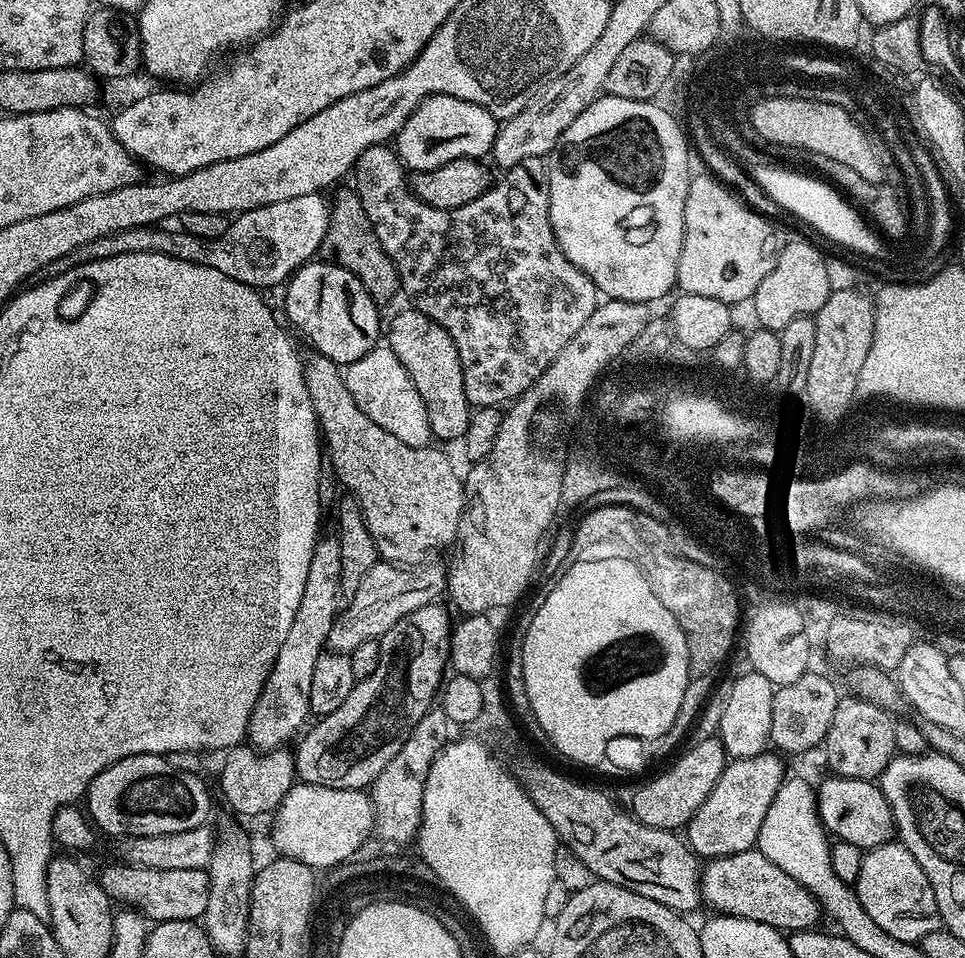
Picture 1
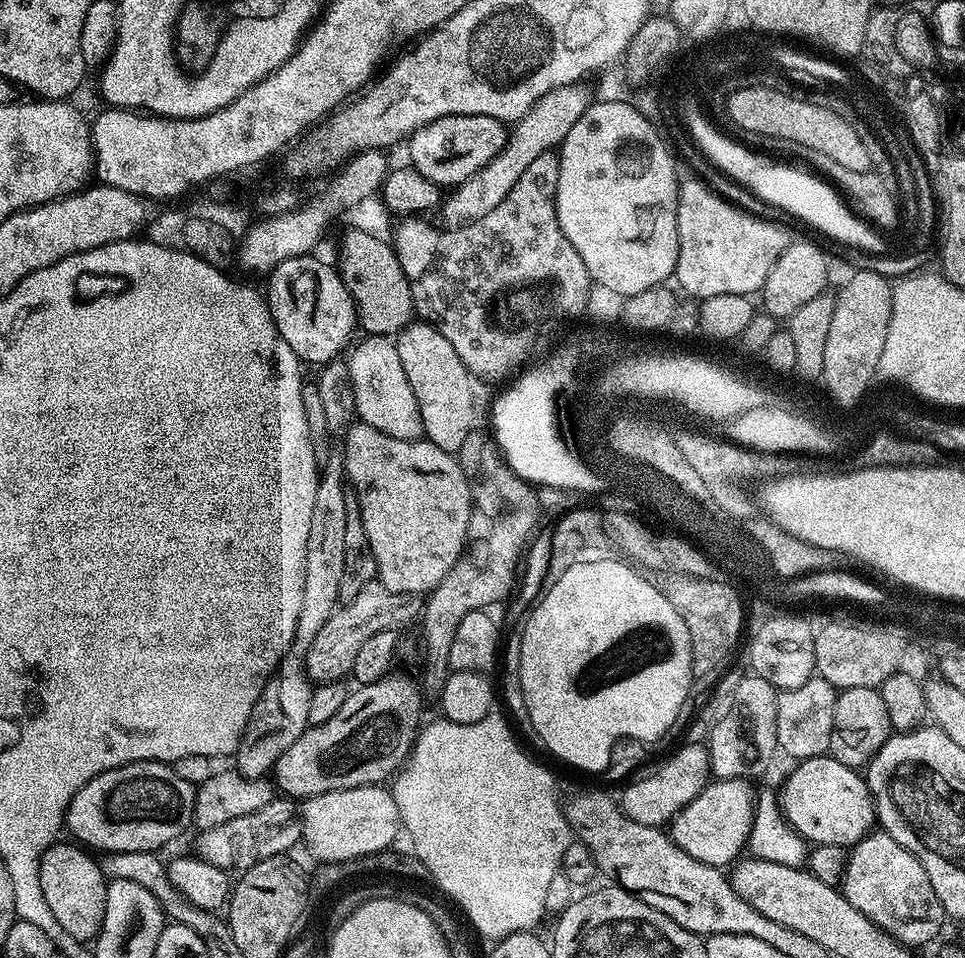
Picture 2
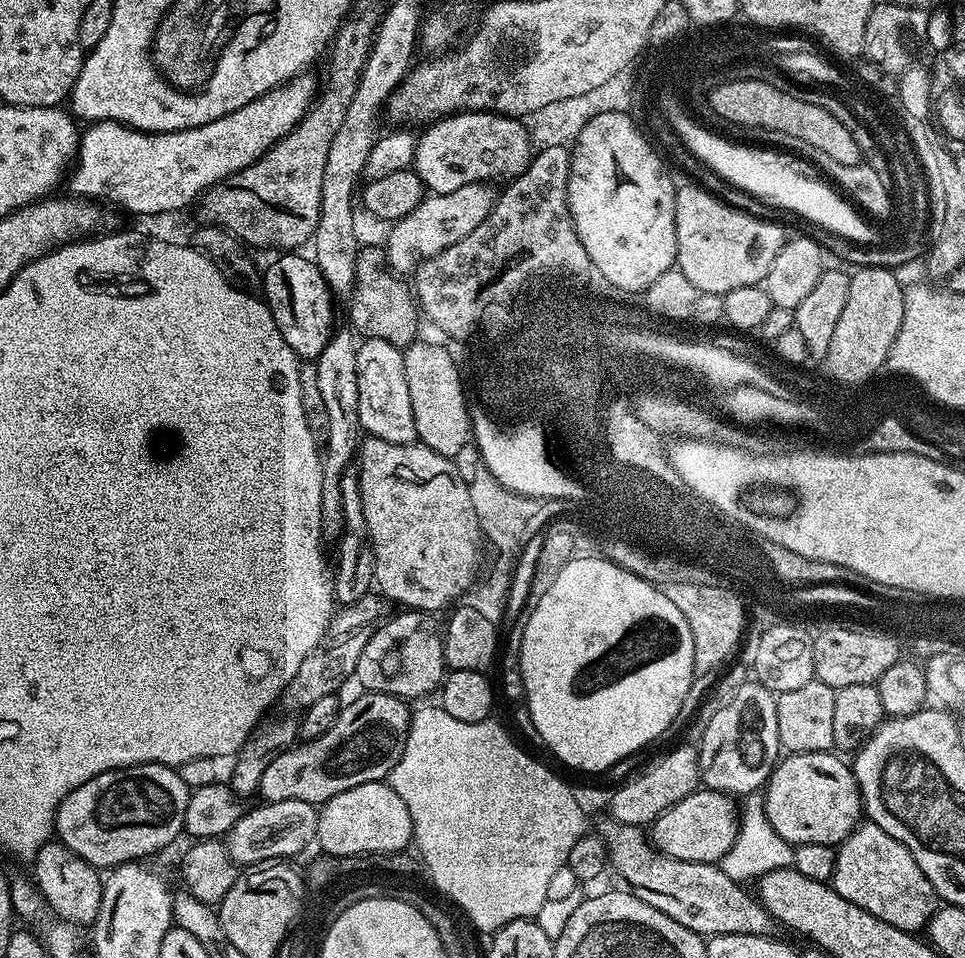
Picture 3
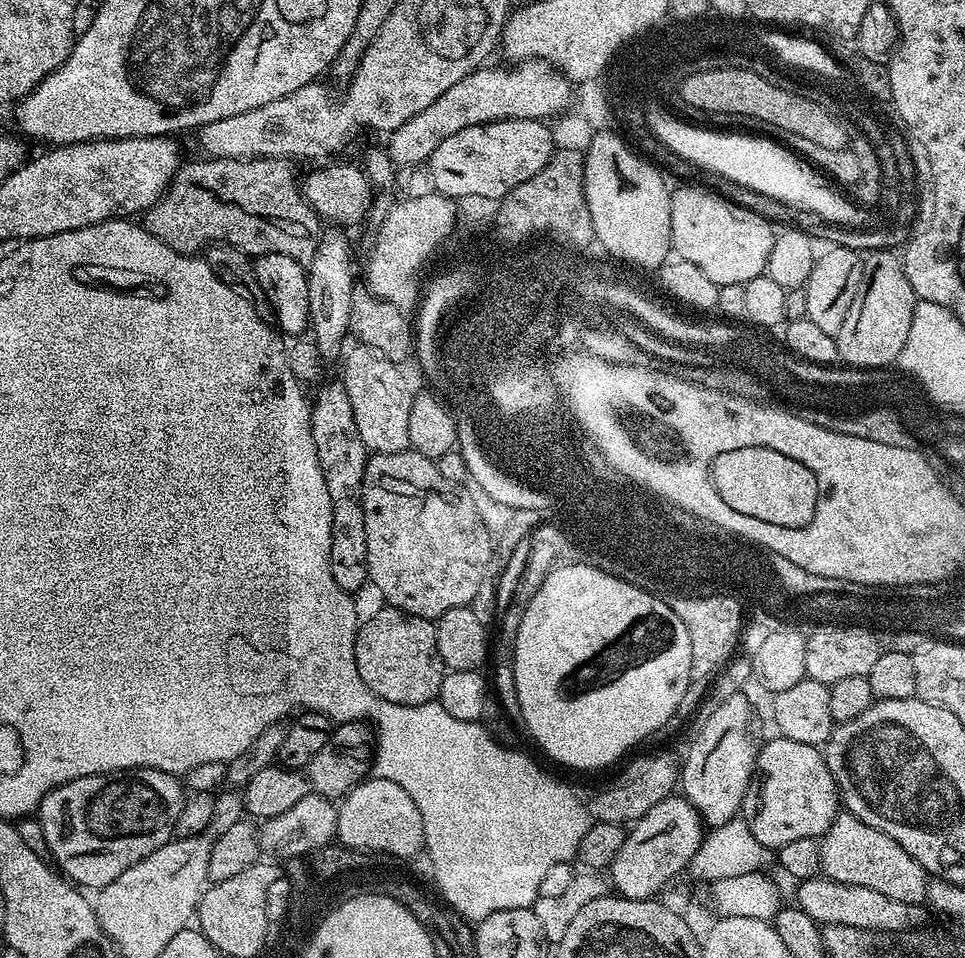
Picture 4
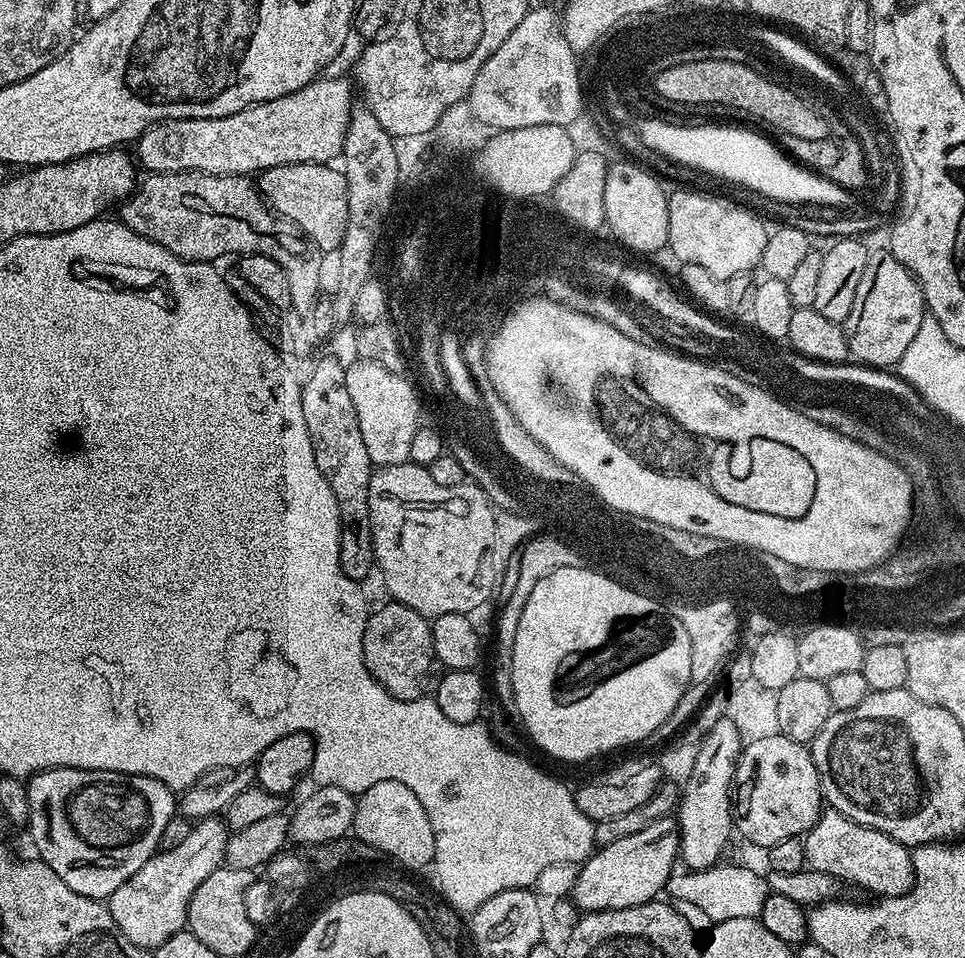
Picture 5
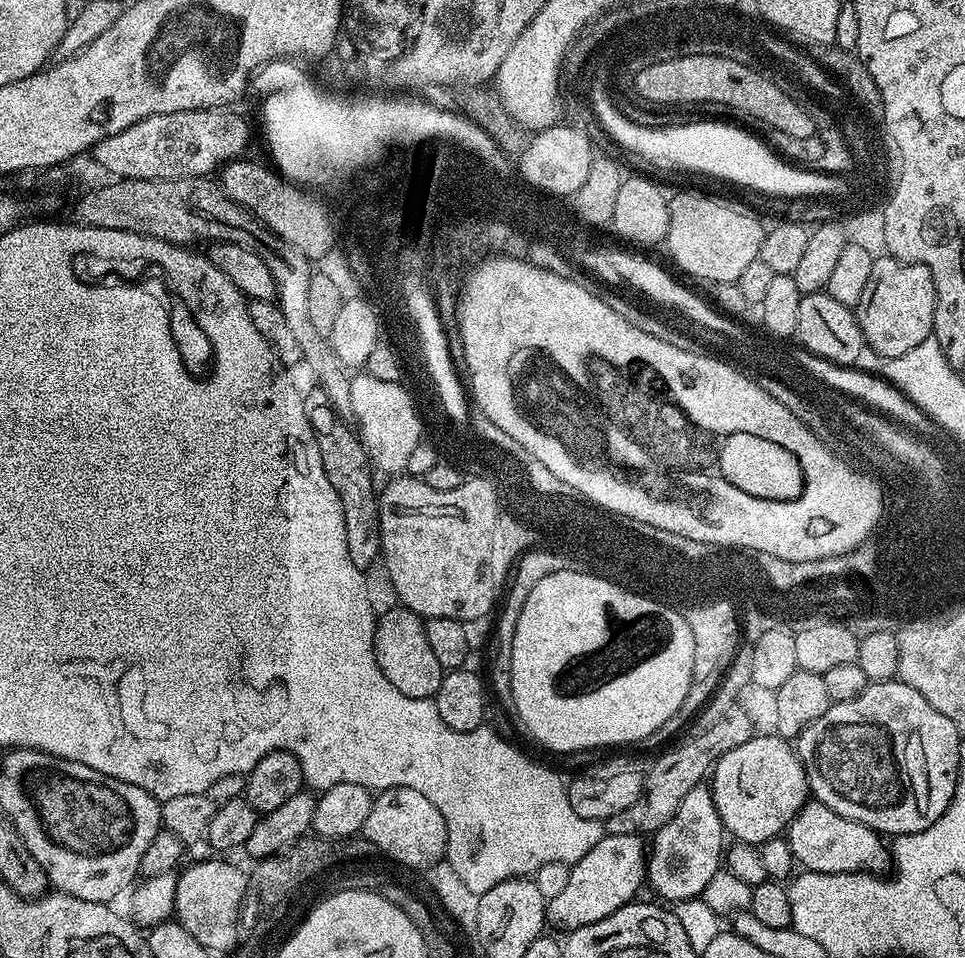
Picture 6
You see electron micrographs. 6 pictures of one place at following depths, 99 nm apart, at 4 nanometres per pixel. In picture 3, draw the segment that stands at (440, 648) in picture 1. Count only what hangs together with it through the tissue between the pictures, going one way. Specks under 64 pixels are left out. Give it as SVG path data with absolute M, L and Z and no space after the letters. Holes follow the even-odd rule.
M364 692L357 700L343 705L330 730L313 740L306 740L279 752L272 758L270 766L262 773L262 782L258 789L261 801L273 804L297 800L307 804L321 805L334 794L342 794L342 790L350 790L354 786L362 786L366 782L383 781L394 770L404 749L404 742L408 737L408 723L412 721L409 705L399 696L382 694L381 692Z

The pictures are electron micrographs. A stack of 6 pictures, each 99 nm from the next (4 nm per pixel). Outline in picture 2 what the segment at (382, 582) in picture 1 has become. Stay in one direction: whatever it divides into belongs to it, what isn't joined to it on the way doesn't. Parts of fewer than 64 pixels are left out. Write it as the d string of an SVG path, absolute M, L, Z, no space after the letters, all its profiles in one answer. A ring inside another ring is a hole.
M377 578L358 592L354 601L341 605L322 626L305 657L305 669L310 680L317 683L333 683L347 677L353 668L353 660L366 638L374 634L395 631L421 613L422 602L413 593L386 590Z

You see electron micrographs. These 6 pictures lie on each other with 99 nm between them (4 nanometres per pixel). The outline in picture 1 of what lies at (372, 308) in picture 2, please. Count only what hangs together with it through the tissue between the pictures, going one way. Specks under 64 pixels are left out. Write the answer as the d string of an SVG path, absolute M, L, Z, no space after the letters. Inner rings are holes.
M355 191L340 192L336 201L331 201L322 252L331 263L350 270L350 274L354 274L358 282L366 286L368 293L377 302L388 300L395 292L401 291L400 275L397 274L394 262L388 257L386 250L382 250L378 234L374 234L370 218L366 218L366 210L362 210L362 202L356 197Z

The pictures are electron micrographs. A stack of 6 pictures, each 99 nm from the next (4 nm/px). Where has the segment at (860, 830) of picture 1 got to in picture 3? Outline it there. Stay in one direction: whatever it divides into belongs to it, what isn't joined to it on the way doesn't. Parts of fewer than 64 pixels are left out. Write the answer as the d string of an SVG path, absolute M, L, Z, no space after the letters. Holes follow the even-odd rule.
M835 751L793 752L785 755L769 774L768 783L762 789L764 813L770 826L786 843L795 846L818 842L839 846L861 823L862 805L856 776L836 755Z

